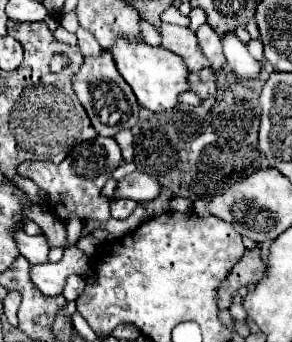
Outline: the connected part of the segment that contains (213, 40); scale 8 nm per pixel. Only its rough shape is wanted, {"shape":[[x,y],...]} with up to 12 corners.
{"shape":[[206,23],[196,31],[198,45],[220,73],[226,63],[220,37]]}

